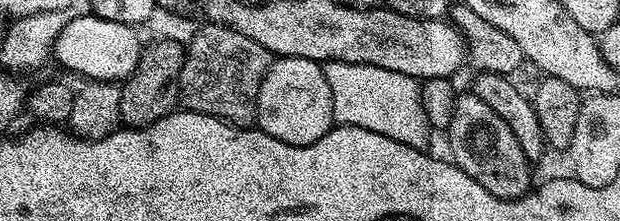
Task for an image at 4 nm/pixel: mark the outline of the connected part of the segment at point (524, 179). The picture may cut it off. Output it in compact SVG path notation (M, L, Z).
M472 91L463 92L456 99L456 107L452 111L452 123L448 130L450 136L450 153L455 165L459 165L484 191L492 191L500 199L514 201L518 197L523 197L532 188L530 182L530 169L532 163L524 155L524 147L520 147L520 142L516 135L512 135L512 127L484 103Z

